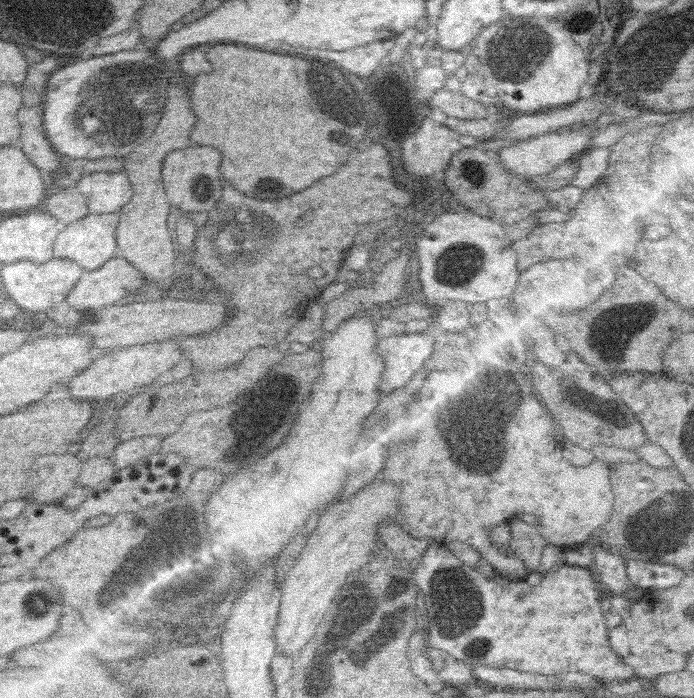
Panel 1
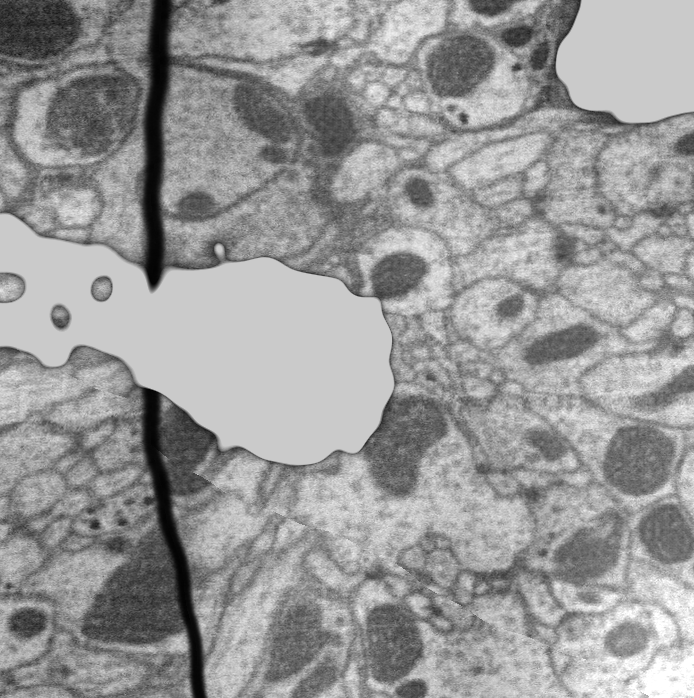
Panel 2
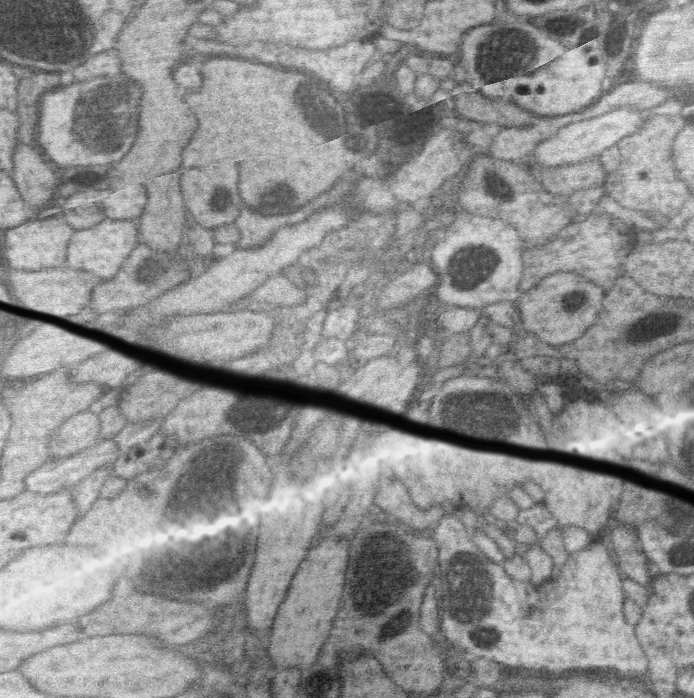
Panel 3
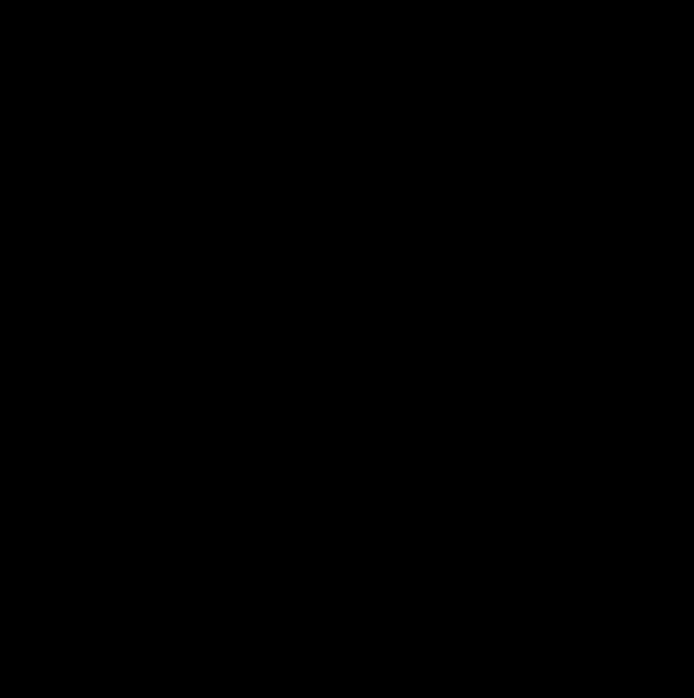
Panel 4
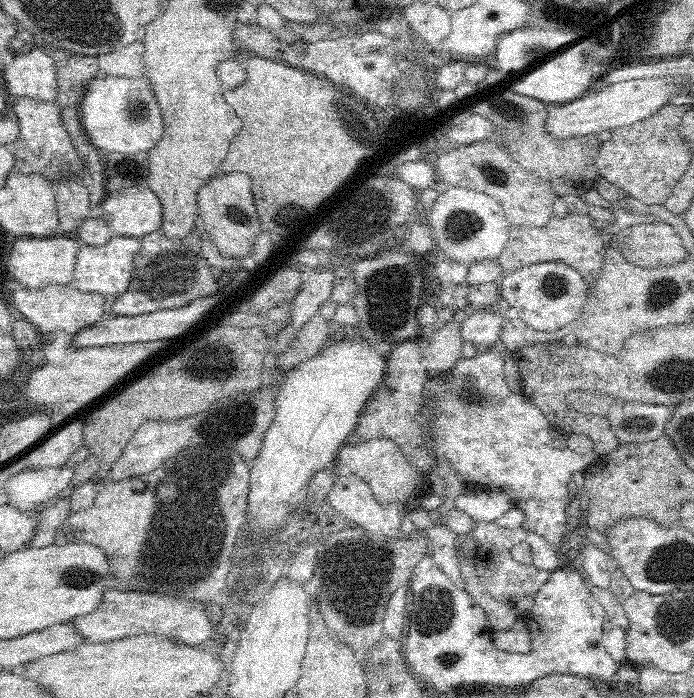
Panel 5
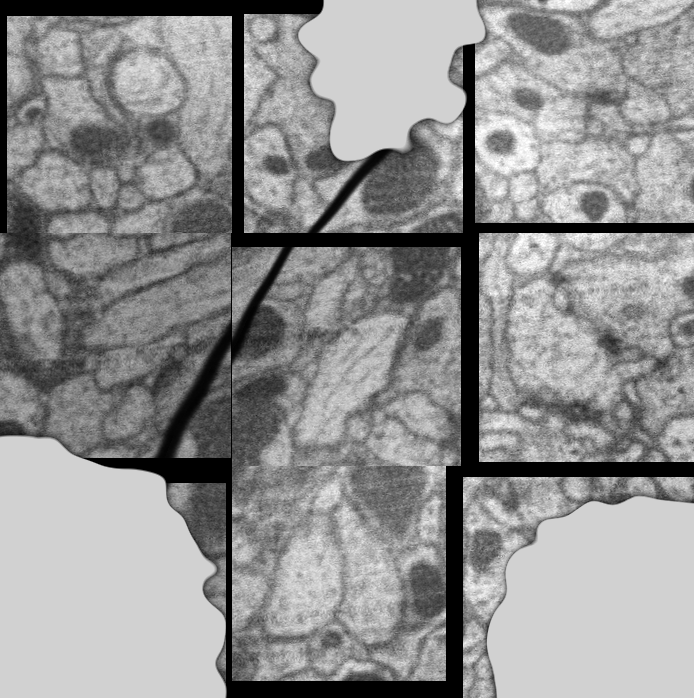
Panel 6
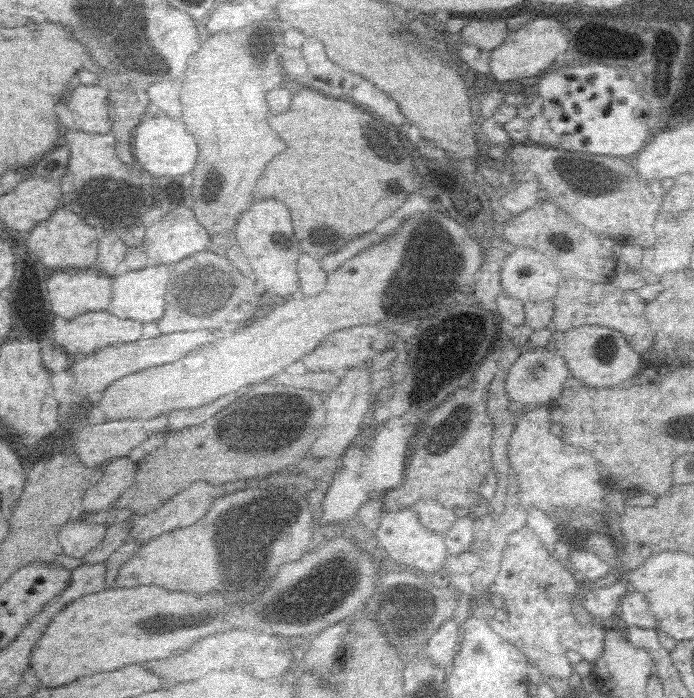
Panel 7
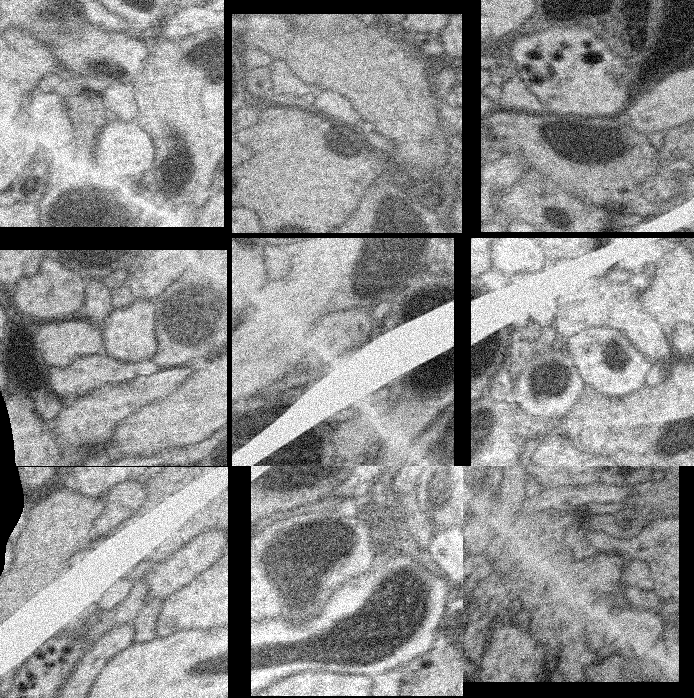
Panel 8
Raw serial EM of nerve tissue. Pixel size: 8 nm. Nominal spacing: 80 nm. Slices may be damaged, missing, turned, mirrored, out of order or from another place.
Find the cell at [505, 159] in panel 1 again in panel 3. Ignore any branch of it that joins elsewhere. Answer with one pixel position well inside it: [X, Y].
[587, 139]

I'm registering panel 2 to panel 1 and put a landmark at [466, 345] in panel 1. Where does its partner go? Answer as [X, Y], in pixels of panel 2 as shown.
[401, 358]

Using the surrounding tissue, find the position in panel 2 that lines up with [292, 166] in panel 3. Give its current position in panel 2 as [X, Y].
[207, 178]

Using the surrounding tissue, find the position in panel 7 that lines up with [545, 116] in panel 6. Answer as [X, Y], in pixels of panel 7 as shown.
[571, 254]

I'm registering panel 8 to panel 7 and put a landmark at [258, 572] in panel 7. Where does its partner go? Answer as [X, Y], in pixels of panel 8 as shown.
[315, 608]

